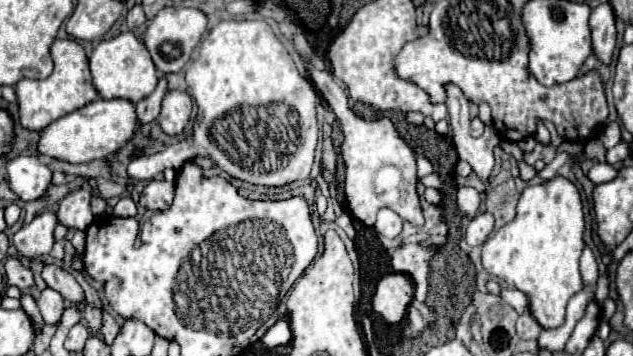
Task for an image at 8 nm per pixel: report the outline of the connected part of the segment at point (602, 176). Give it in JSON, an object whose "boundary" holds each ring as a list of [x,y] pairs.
{"boundary":[[[595,164],[595,166],[589,170],[589,174],[587,174],[587,178],[589,178],[593,184],[609,182],[609,180],[613,180],[615,176],[617,176],[617,170],[615,170],[611,164]]]}

